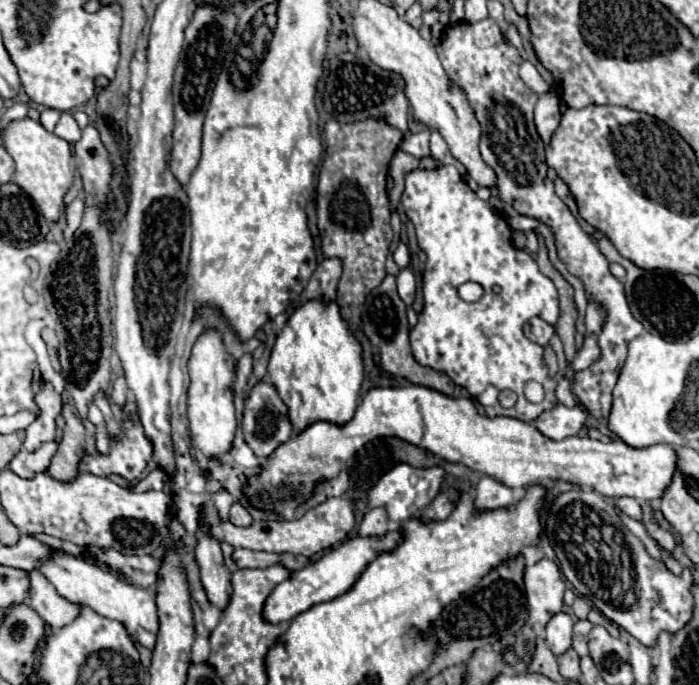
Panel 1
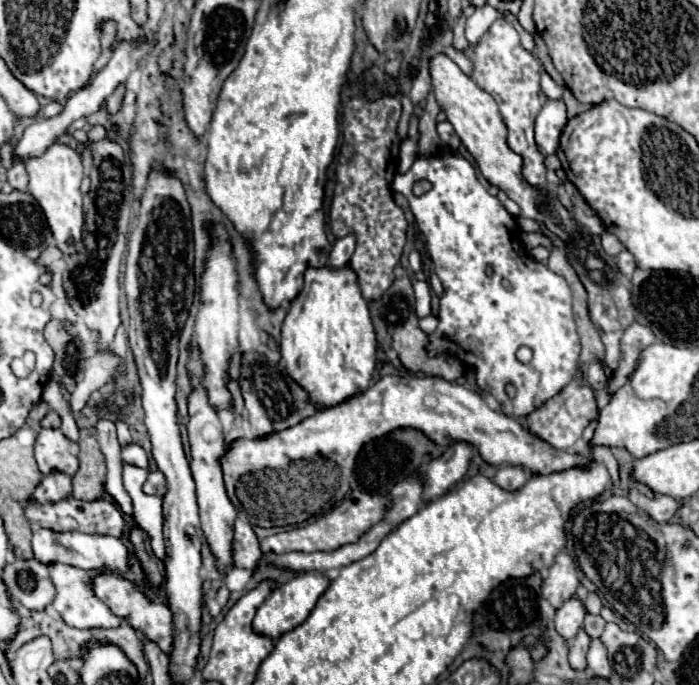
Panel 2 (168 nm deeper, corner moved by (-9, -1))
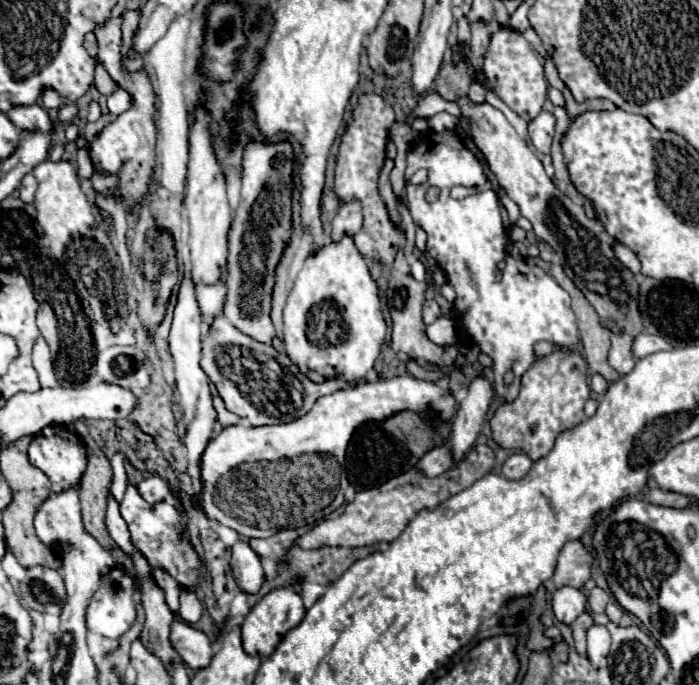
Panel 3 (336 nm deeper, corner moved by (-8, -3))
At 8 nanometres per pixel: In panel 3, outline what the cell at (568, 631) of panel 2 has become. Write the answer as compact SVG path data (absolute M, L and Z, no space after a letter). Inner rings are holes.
M561 587L553 593L553 613L557 621L571 625L583 611L585 611L587 597L583 591L573 587Z

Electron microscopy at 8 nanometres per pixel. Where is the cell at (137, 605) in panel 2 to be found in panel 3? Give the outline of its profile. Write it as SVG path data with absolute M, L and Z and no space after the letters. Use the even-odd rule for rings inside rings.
M173 621L171 623L171 645L177 649L181 659L191 667L191 669L203 669L209 665L213 651L211 651L211 641L207 635L195 627L191 627L185 621Z

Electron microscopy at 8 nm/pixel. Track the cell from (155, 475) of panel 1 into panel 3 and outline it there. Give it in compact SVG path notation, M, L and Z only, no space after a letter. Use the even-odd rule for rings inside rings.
M151 475L147 479L143 479L139 485L137 485L141 497L149 503L157 503L157 501L165 501L169 499L171 501L171 491L169 491L169 485L159 477L159 475Z

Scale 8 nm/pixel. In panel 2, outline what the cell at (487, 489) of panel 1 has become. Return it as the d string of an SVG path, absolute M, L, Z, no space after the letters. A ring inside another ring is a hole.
M504 465L498 469L494 481L506 489L506 491L516 491L520 489L526 481L528 481L530 473L524 469L524 467L518 467L518 465Z

